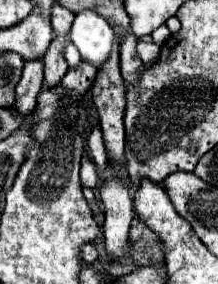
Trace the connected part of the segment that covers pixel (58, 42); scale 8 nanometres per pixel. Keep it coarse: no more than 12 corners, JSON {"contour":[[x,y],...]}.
{"contour":[[56,35],[44,55],[46,87],[68,71],[64,47],[68,35]]}

